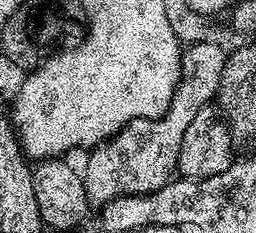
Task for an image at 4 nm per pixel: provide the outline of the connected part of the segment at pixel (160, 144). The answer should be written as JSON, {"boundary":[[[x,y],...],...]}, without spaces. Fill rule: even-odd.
{"boundary":[[[192,44],[189,48],[187,45],[180,57],[182,79],[180,85],[176,87],[175,94],[172,95],[172,105],[156,120],[131,120],[116,135],[111,136],[104,143],[96,145],[87,153],[88,165],[82,168],[82,175],[86,194],[93,205],[103,206],[119,196],[146,195],[166,186],[173,179],[174,173],[177,171],[178,154],[182,150],[182,134],[186,134],[186,126],[190,126],[194,114],[198,114],[200,108],[209,107],[215,101],[225,59],[225,49],[220,49],[216,44]]]}

